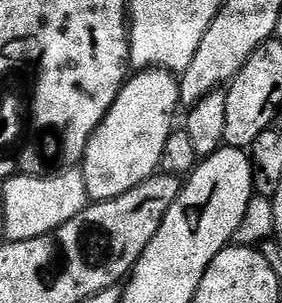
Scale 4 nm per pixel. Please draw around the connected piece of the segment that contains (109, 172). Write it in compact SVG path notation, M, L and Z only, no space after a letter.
M145 68L129 75L114 106L94 130L84 155L82 171L89 201L113 200L157 175L180 103L180 81L166 68Z

